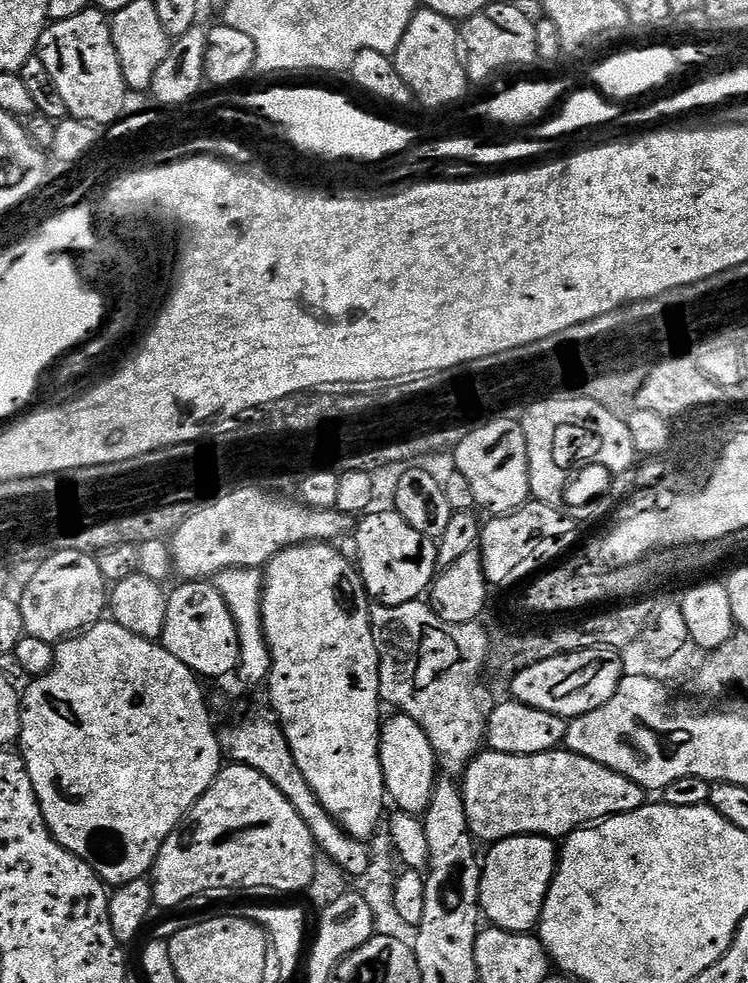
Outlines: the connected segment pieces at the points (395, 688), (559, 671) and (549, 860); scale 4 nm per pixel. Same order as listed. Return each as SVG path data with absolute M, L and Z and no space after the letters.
M423 599L411 600L402 606L386 606L385 604L376 604L371 609L372 614L372 633L374 634L374 642L378 646L378 658L380 659L380 698L385 705L393 704L397 713L414 718L414 722L418 722L418 726L422 726L422 730L426 734L426 738L430 738L430 746L436 755L437 765L447 775L453 778L460 778L464 775L465 768L474 757L480 755L486 744L488 735L488 719L493 710L496 709L498 703L497 697L492 695L488 689L487 683L482 679L486 672L488 663L488 654L490 651L490 632L483 628L483 623L473 622L470 624L455 624L454 622L442 622L442 618L438 618L433 612L431 603L425 602Z
M615 648L582 650L578 654L562 654L558 658L546 658L535 666L526 666L512 679L511 699L520 704L534 706L534 710L546 710L546 714L571 718L585 716L590 710L598 710L618 690L626 675L621 653Z
M522 835L497 840L482 860L480 911L491 927L531 933L539 925L546 894L556 873L558 844L550 836Z

